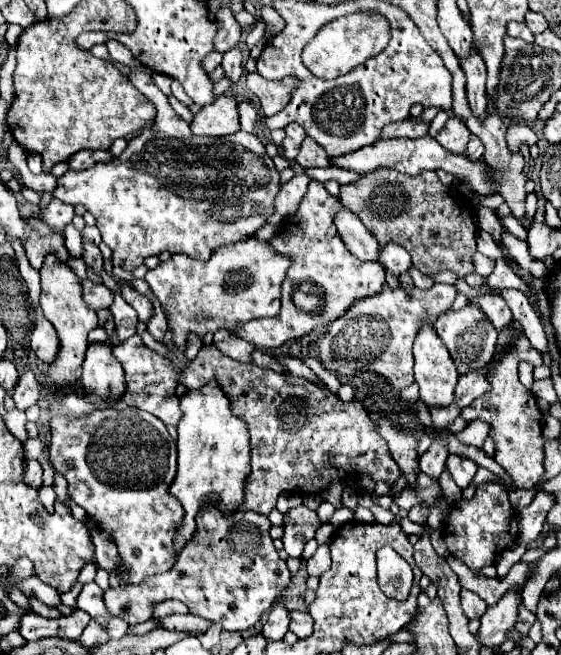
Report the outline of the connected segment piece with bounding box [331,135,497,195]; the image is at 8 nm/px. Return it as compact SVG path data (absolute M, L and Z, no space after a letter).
M419 137L419 139L387 139L387 141L379 141L377 145L371 145L371 147L363 147L351 155L341 155L341 157L335 157L331 159L331 165L337 165L337 167L345 167L345 169L351 169L351 171L357 171L359 175L365 175L377 167L389 167L389 169L397 169L401 173L407 173L407 175L419 175L421 171L435 171L435 169L443 169L447 173L453 173L461 183L469 185L475 193L481 193L481 195L491 195L491 193L497 193L497 183L495 179L493 181L487 181L485 175L483 175L483 161L469 161L469 159L463 159L463 155L455 155L455 153L449 153L447 149L443 149L433 137Z

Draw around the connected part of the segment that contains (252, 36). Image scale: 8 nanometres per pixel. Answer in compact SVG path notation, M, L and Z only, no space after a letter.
M262 20L256 22L255 27L248 33L246 43L250 49L262 40L265 34L265 23Z

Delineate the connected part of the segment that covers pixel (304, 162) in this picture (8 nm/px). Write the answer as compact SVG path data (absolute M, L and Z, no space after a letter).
M305 139L301 145L299 155L295 157L295 161L301 167L329 167L329 157L323 151L323 147L319 147L313 139Z

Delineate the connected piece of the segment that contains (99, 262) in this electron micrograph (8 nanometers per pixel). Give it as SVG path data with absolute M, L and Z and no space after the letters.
M83 239L83 255L81 255L81 257L85 259L85 263L87 263L95 273L105 271L105 269L103 269L103 257L101 257L101 251L99 251L99 247L97 247L95 243Z

